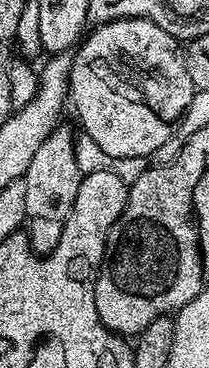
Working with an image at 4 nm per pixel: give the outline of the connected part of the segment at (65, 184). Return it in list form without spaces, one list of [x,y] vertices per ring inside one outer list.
[[[59,125],[36,149],[36,154],[32,156],[24,180],[26,220],[28,224],[28,234],[30,236],[30,248],[37,255],[50,255],[52,249],[60,241],[60,233],[72,213],[72,205],[76,201],[76,193],[82,184],[84,172],[78,167],[76,157],[76,135],[70,132],[65,125]]]

